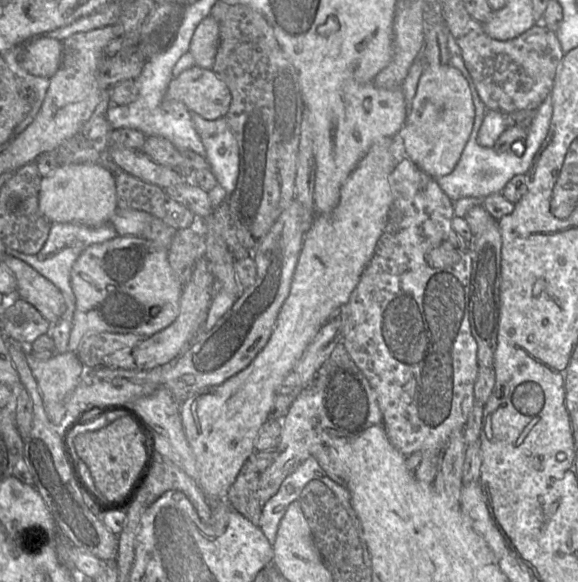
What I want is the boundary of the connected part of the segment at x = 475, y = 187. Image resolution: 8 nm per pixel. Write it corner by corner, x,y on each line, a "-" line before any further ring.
473,79
466,80
468,81
475,107
473,128
453,171
448,175
435,178
440,188
452,201
465,197
483,199
493,193
501,193
505,185
515,175
526,174
532,165
536,153
547,136
553,114
551,98
547,97
536,109
536,115
528,127
525,141
518,143
516,149
498,152
491,147
483,147
478,144
477,135
487,112
487,107
479,97

